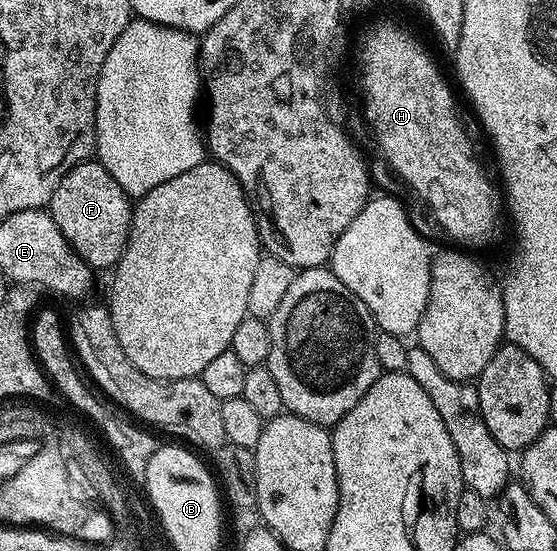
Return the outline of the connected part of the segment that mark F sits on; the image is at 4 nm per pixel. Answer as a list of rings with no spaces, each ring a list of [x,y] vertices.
[[[97,161],[78,163],[62,176],[48,204],[50,216],[72,249],[91,269],[113,269],[126,248],[130,232],[132,200],[112,181],[108,169]]]

